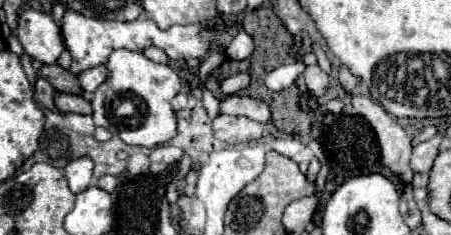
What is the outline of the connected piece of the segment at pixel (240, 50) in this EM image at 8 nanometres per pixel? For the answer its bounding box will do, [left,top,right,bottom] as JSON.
[225,31,255,59]

